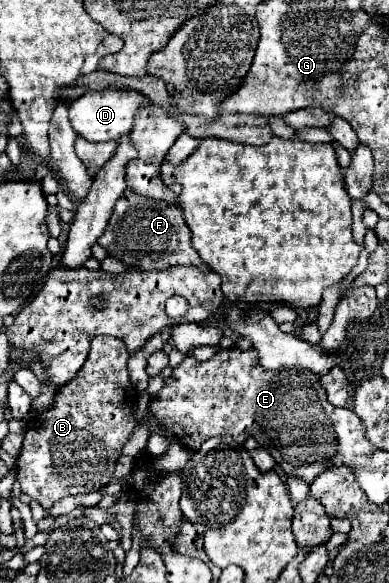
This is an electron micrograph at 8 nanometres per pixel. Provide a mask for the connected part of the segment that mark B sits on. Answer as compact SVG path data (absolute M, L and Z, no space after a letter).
M116 337L92 339L88 359L78 371L78 375L70 383L60 387L60 391L56 393L54 405L48 411L28 419L24 445L16 461L18 481L22 487L22 493L38 501L46 511L62 497L90 493L112 481L112 473L114 473L118 457L122 455L122 447L128 441L132 429L136 427L136 417L134 417L136 391L128 379L128 367L126 367L128 357L130 355L122 339L116 339Z

